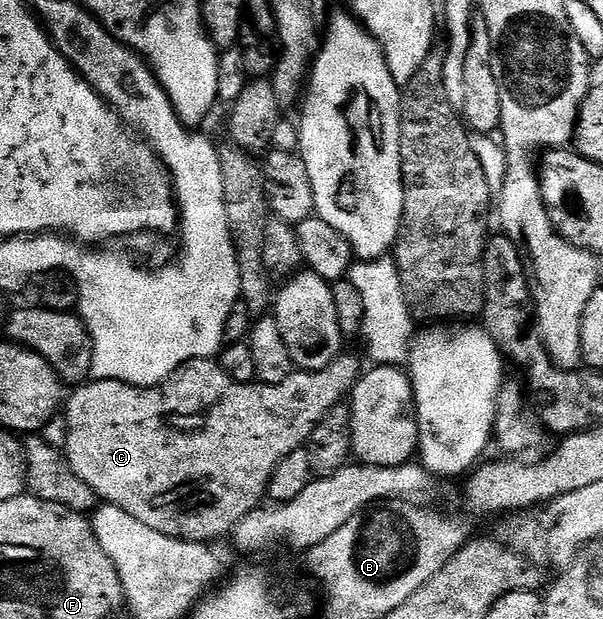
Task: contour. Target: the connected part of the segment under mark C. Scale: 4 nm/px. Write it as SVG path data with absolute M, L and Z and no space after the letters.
M341 355L336 358L335 361L331 361L325 369L314 369L311 371L293 371L286 380L282 383L274 383L273 385L265 385L263 383L249 383L247 381L235 381L230 379L230 375L226 375L226 371L220 366L219 360L209 359L206 357L196 357L192 361L188 361L185 365L180 365L168 378L160 385L149 385L147 387L143 385L124 385L120 381L97 381L95 379L89 380L87 383L81 384L79 387L71 390L70 396L66 401L66 416L68 419L68 438L64 444L66 454L68 453L68 461L66 457L66 465L70 470L73 477L82 479L90 488L94 490L97 498L100 498L103 502L113 505L114 507L122 507L122 511L130 511L130 515L134 515L134 519L141 520L142 523L146 523L148 527L154 527L156 531L162 531L164 535L170 535L174 539L182 539L183 541L203 541L205 543L216 543L219 537L224 537L233 532L242 519L246 519L246 515L250 515L250 511L261 508L262 502L265 500L268 484L270 479L274 475L274 471L278 467L278 463L282 463L282 459L286 459L286 455L290 455L294 451L305 448L310 439L310 435L314 431L314 427L318 427L318 423L326 415L326 411L330 411L330 407L341 404L351 394L352 388L356 386L357 381L362 376L362 368L360 369L360 361L356 357L347 357L347 355Z

